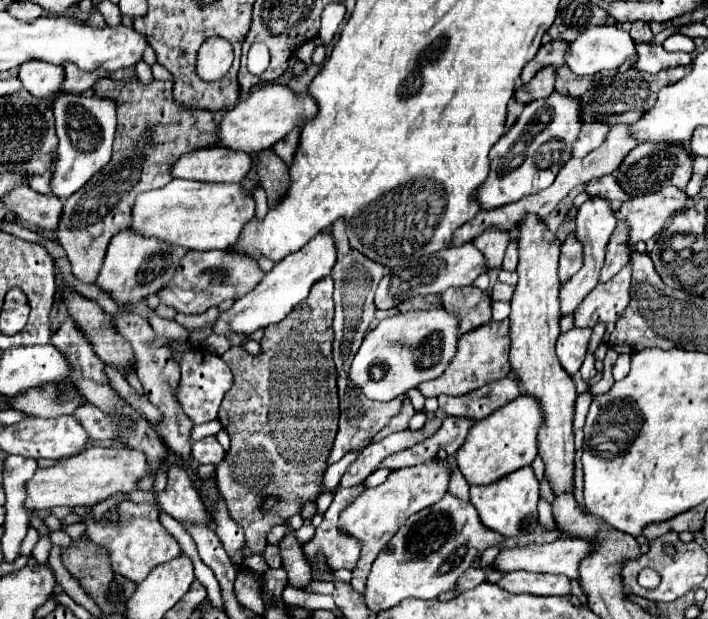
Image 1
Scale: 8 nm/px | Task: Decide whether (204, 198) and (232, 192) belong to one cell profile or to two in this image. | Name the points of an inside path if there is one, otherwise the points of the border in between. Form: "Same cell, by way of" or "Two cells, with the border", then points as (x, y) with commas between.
Same cell, by way of (219, 198)

